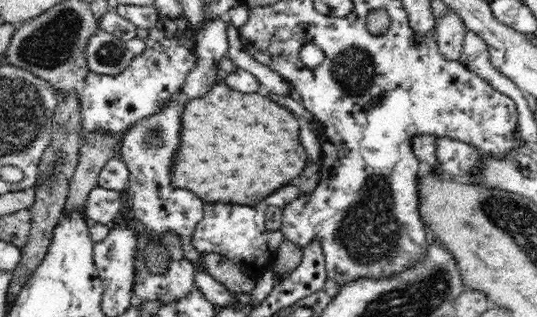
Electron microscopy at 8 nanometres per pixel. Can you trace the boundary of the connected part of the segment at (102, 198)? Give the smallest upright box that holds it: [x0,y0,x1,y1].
[84,187,121,225]

